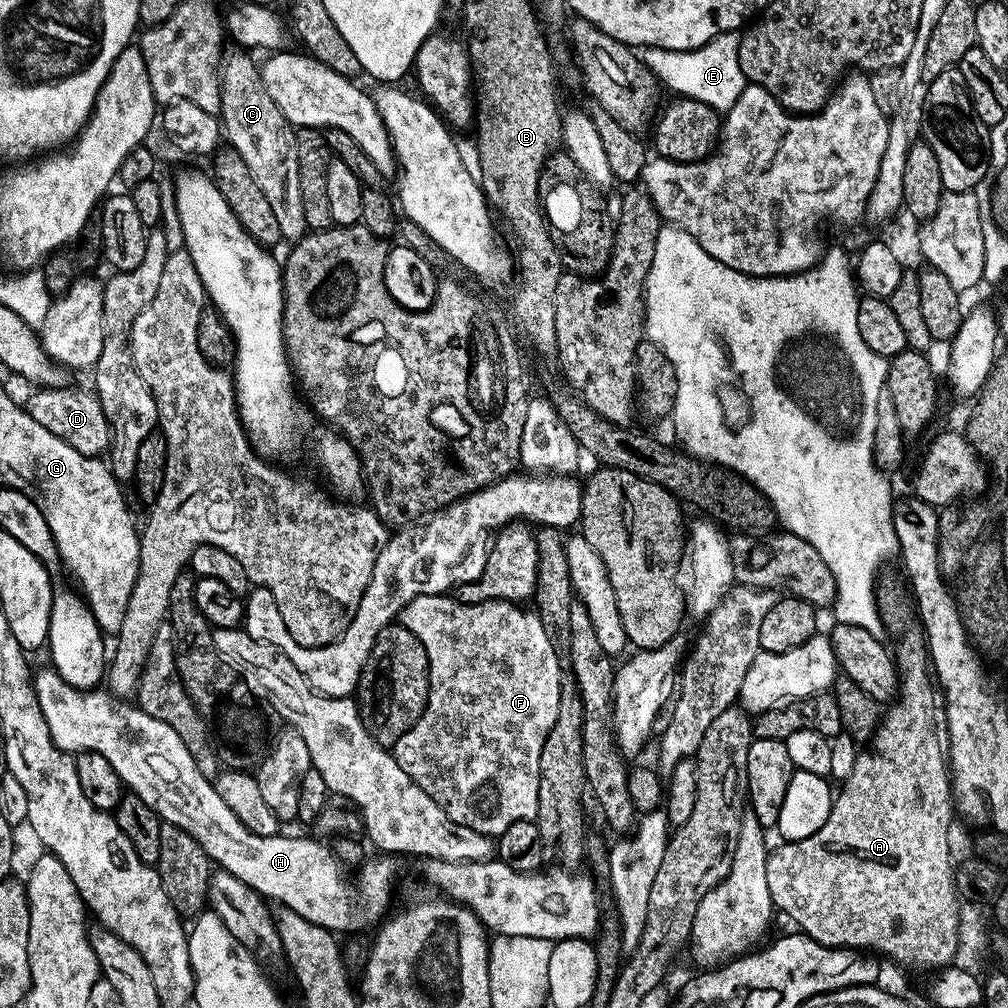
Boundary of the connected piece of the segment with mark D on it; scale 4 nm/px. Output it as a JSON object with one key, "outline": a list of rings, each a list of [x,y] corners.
{"outline":[[[75,386],[41,387],[26,401],[26,407],[30,418],[34,418],[34,422],[39,422],[45,430],[50,430],[50,434],[62,438],[62,442],[74,446],[74,450],[87,456],[100,456],[109,451],[112,442],[112,428],[108,425],[108,419],[95,391],[83,392],[82,389],[75,388]]]}

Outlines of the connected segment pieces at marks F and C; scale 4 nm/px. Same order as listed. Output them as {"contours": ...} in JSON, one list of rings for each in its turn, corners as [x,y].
{"contours":[[[[441,594],[414,598],[414,602],[405,606],[398,617],[401,626],[410,630],[410,634],[414,634],[418,642],[422,642],[428,659],[428,701],[418,723],[406,734],[402,734],[402,738],[398,738],[394,746],[398,766],[402,766],[402,770],[406,770],[409,778],[418,786],[422,786],[422,790],[426,790],[426,794],[430,794],[430,798],[434,798],[434,802],[438,802],[438,806],[442,806],[442,810],[446,810],[446,814],[454,818],[454,822],[470,826],[470,830],[478,830],[493,838],[499,838],[506,830],[506,826],[514,822],[535,820],[540,777],[538,762],[542,758],[542,742],[546,742],[546,734],[550,734],[550,726],[554,726],[554,718],[558,718],[562,662],[556,656],[554,646],[550,646],[550,638],[546,638],[546,630],[539,616],[535,611],[528,609],[527,612],[524,608],[527,607],[511,600],[487,600],[481,604],[463,604],[459,598],[449,598]]],[[[227,49],[221,57],[220,71],[220,121],[227,143],[241,155],[243,162],[254,175],[254,180],[262,190],[263,197],[269,200],[273,215],[277,216],[280,237],[293,244],[308,230],[302,205],[302,192],[299,189],[298,152],[295,127],[274,103],[261,80],[259,65],[253,61],[245,49]]]]}

